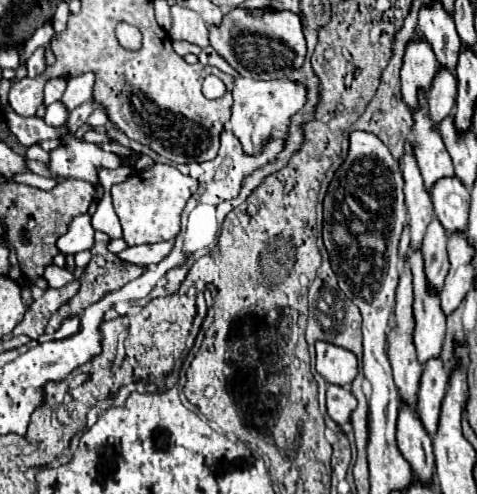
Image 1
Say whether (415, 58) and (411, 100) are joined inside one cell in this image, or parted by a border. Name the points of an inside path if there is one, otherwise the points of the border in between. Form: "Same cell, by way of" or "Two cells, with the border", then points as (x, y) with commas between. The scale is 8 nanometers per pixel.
Same cell, by way of (408, 75)

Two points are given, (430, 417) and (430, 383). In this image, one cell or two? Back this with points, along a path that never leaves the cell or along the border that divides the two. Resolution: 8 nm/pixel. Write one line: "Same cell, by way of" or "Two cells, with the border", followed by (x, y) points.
Same cell, by way of (427, 400)

